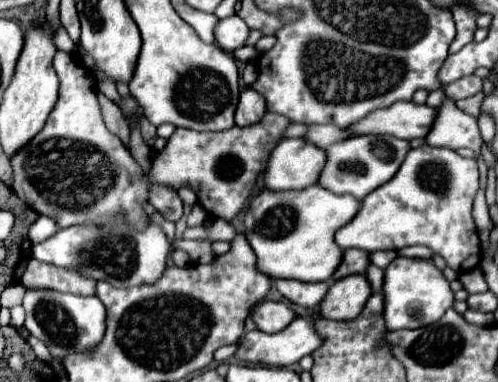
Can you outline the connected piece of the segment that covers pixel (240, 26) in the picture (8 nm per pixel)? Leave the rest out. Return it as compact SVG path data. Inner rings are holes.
M237 14L219 20L219 24L215 26L215 42L227 52L233 52L235 48L243 46L247 36L249 28Z

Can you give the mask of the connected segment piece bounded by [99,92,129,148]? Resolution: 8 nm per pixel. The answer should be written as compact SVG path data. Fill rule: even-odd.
M99 92L99 104L101 104L101 110L103 110L103 120L107 124L107 128L117 134L123 144L129 148L129 124L123 116L123 112L119 110L119 106L115 102L111 102L103 92ZM123 128L123 130L121 130Z

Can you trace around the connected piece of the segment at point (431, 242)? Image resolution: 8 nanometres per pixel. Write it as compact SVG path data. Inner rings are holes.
M429 144L419 146L411 150L401 164L399 172L383 186L373 190L361 206L361 212L345 224L343 230L337 230L335 242L347 250L347 248L361 248L367 252L377 252L377 250L401 250L405 246L427 246L441 258L445 258L447 266L463 272L481 264L481 244L477 236L477 226L473 222L471 210L473 210L473 200L479 190L479 170L477 162L473 158L463 158L455 150L449 148L433 148Z

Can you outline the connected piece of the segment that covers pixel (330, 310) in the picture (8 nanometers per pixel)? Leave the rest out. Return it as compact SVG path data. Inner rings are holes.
M363 274L335 280L321 302L321 314L329 320L355 320L371 294L371 284Z

